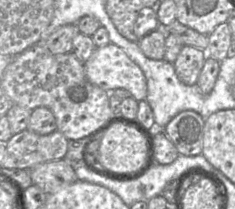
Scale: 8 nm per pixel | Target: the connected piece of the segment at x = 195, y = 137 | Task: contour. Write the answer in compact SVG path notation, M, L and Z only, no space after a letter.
M185 110L172 118L162 131L177 148L180 156L202 154L205 119L193 110Z

